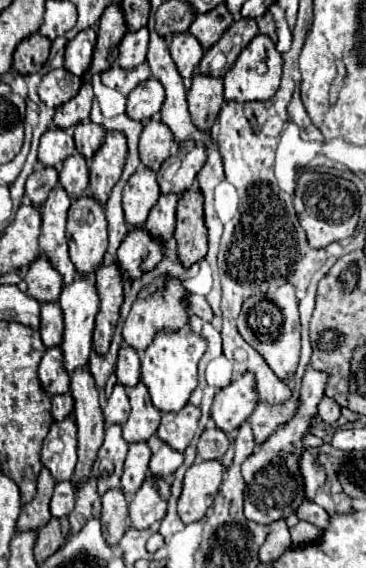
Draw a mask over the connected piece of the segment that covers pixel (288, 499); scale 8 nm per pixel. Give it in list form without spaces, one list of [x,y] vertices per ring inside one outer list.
[[[307,367],[303,375],[303,383],[301,383],[299,409],[295,417],[289,423],[279,425],[275,433],[259,447],[259,451],[255,451],[243,463],[243,479],[247,485],[245,487],[245,517],[247,519],[261,525],[271,525],[279,519],[287,519],[305,501],[299,459],[303,453],[303,437],[309,429],[311,419],[317,415],[319,401],[323,399],[323,387],[327,387],[327,375],[323,375],[323,371],[311,371],[311,367]]]

